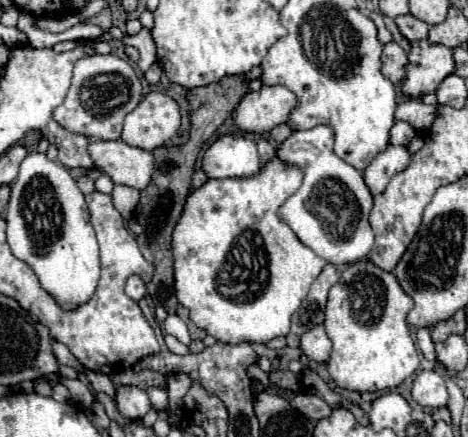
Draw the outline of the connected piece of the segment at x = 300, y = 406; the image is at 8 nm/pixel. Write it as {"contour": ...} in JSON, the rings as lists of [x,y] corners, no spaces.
{"contour":[[[306,393],[296,395],[296,397],[290,401],[290,405],[292,405],[294,409],[298,409],[298,411],[300,411],[304,417],[308,417],[308,419],[324,419],[324,417],[328,417],[328,415],[332,413],[332,409],[326,405],[324,399],[316,397],[316,395],[306,395]]]}

